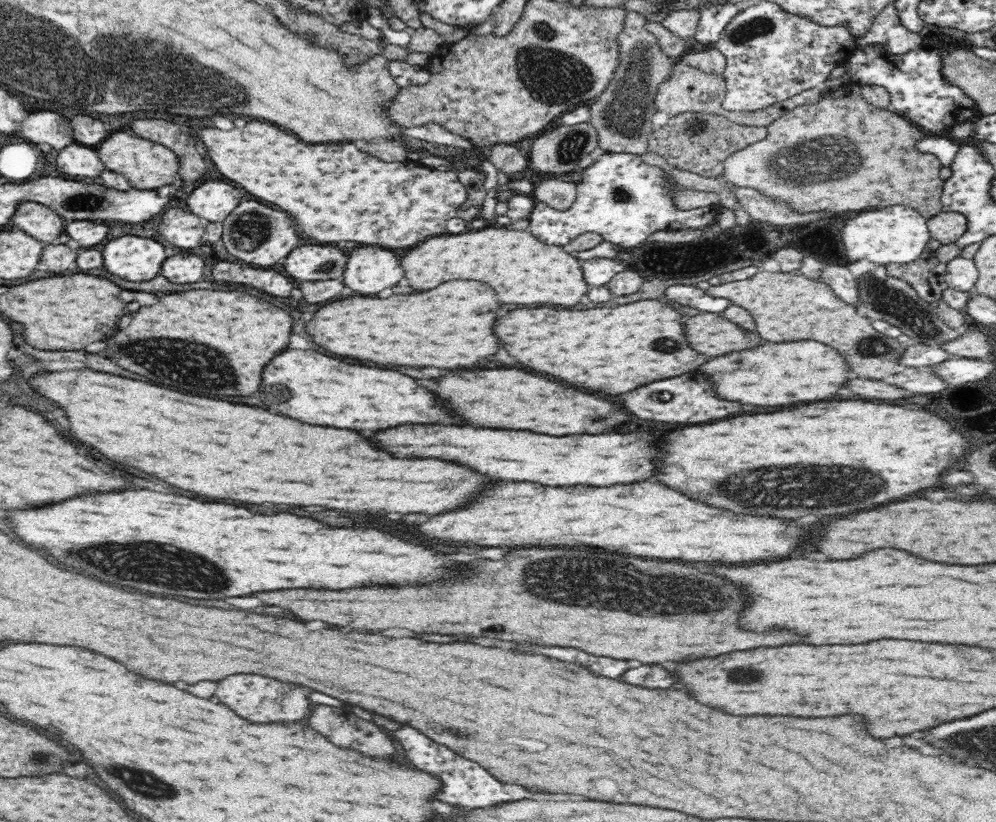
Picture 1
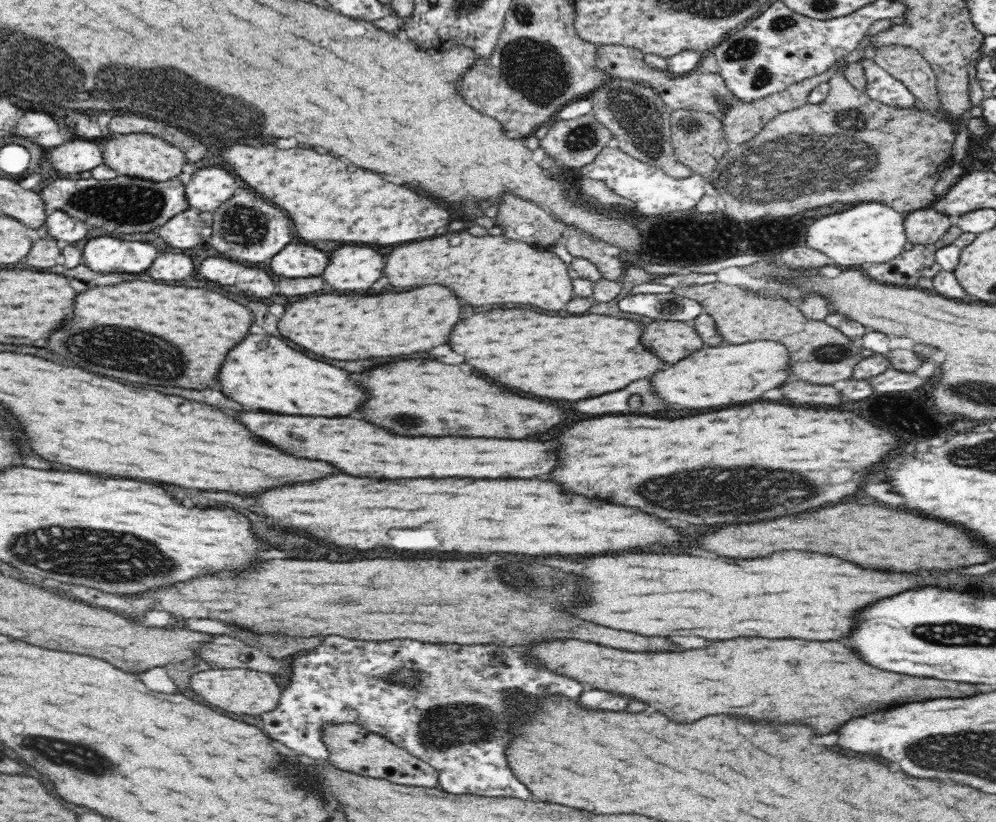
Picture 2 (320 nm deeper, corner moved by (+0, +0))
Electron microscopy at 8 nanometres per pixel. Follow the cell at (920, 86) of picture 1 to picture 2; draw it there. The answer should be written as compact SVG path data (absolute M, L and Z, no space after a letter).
M863 57L858 63L862 65L862 71L866 77L864 92L872 100L898 108L910 108L919 103L919 100L912 95L912 91L904 83L876 64L874 59Z

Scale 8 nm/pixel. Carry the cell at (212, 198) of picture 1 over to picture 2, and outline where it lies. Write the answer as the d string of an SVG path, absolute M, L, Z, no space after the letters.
M204 166L191 175L185 185L185 193L190 206L195 206L201 211L213 212L243 186L244 183L239 177L220 166Z

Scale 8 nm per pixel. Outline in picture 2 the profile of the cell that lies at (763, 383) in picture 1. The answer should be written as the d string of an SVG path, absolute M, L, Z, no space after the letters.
M746 342L738 346L704 346L676 362L668 370L656 372L650 382L654 392L672 406L712 408L758 400L764 392L778 388L790 378L788 350L778 342Z

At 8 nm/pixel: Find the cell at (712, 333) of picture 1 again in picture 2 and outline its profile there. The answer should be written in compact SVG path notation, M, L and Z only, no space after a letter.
M652 321L642 325L642 344L660 360L674 364L705 346L690 323L678 321Z

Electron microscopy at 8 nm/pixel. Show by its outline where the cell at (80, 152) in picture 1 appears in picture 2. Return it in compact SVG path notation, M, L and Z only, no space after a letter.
M71 138L60 146L48 148L48 158L58 172L66 174L91 171L103 163L99 146L86 139L76 140L76 138Z

